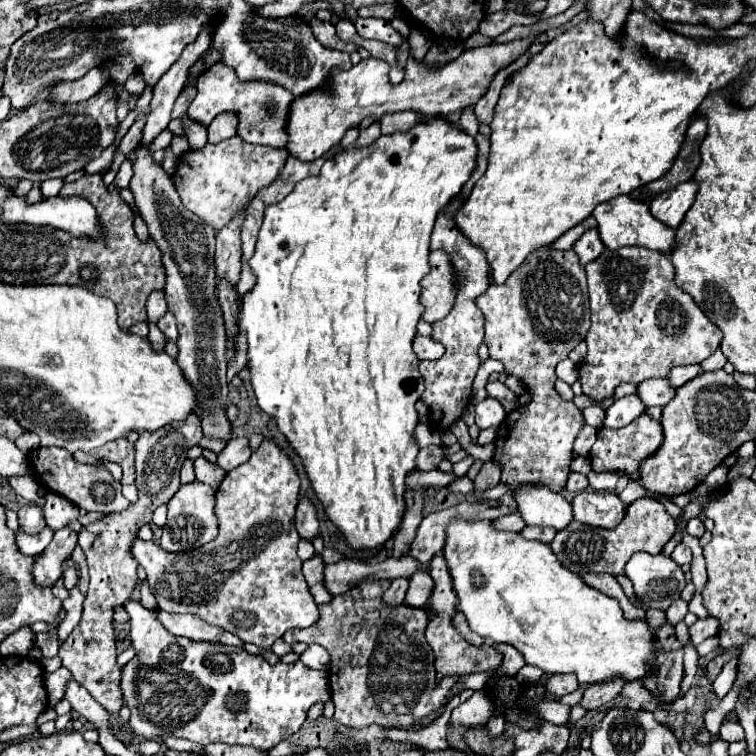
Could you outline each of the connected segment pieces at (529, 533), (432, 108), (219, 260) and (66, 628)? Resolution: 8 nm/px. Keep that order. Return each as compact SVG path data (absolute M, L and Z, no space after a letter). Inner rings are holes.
M526 525L526 529L522 529L520 535L524 539L536 539L536 541L542 541L542 543L550 543L552 537L556 535L556 531L550 529L550 527L528 527Z
M534 35L504 45L492 43L492 45L468 49L458 59L446 63L444 67L436 67L436 65L430 67L424 61L408 59L406 77L400 85L390 83L388 63L374 57L362 59L350 71L332 69L328 81L322 87L292 101L286 119L286 135L288 135L286 149L296 159L308 163L326 155L332 147L340 143L340 139L350 127L358 127L360 121L366 117L380 119L386 113L398 113L398 111L416 111L422 113L424 117L434 117L434 115L450 115L458 109L474 105L486 93L494 73L517 60L530 47L532 41Z
M244 213L234 217L224 229L216 235L216 281L226 279L232 287L236 287L236 281L240 277L240 227L244 221Z
M78 585L70 589L70 595L68 599L64 599L64 609L66 609L66 619L60 623L58 627L58 641L64 643L66 637L72 633L72 629L80 623L80 617L82 617L82 601L84 601L84 595L80 593Z

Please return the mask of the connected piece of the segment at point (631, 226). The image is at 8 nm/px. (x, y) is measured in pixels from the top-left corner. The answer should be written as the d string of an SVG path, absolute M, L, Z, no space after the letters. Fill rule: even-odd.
M618 195L602 205L598 205L592 213L598 221L598 233L600 239L604 243L604 247L608 249L620 249L626 245L640 245L652 251L664 251L670 253L674 247L674 229L666 227L664 223L660 223L656 217L652 217L648 203L634 199L632 195Z

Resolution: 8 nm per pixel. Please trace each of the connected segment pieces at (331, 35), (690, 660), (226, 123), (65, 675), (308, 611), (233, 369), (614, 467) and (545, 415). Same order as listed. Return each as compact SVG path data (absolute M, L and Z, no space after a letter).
M312 17L310 19L310 27L314 31L314 37L318 37L320 43L324 43L326 47L330 49L344 49L346 43L342 43L338 37L336 37L336 31L334 31L334 25L330 21L320 21L318 17Z
M684 643L682 645L684 651L684 679L682 679L682 695L690 689L692 679L696 675L696 667L698 667L698 651L692 643Z
M232 111L220 113L214 117L214 121L208 125L208 141L210 143L220 143L224 139L230 139L236 135L238 129L238 117Z
M60 667L58 671L44 675L44 687L48 691L50 703L56 703L64 697L64 685L68 679L72 679L72 673L66 667Z
M264 439L252 457L240 467L228 471L220 483L214 507L216 519L220 521L220 531L212 543L200 547L200 555L168 553L160 545L136 537L130 549L134 559L146 569L146 579L158 601L158 607L168 613L192 613L202 621L226 629L238 635L242 641L254 643L258 647L270 647L292 627L314 625L318 621L318 607L302 575L302 559L296 553L300 541L298 531L294 529L298 491L300 479L292 459L272 439Z
M240 333L238 343L236 343L236 357L228 363L228 379L232 379L238 371L242 371L246 367L246 337Z
M642 413L638 419L634 419L630 425L622 429L598 429L598 439L590 451L590 463L592 469L602 471L624 471L630 479L638 479L638 465L642 459L652 455L662 443L662 427L658 421L650 419L646 413Z
M542 247L508 277L504 285L492 283L478 299L478 309L484 313L484 329L486 337L484 343L490 349L490 357L498 359L504 365L506 375L512 375L522 381L524 389L530 393L530 401L520 409L508 413L508 417L498 427L496 437L496 451L494 461L502 467L500 483L516 493L520 487L526 485L546 485L550 491L560 493L566 485L570 475L570 461L574 457L574 441L584 427L582 411L574 405L574 401L564 401L556 389L556 365L568 357L568 353L584 341L590 329L590 303L588 303L588 289L586 289L586 273L584 267L578 263L578 255L574 251L558 251Z

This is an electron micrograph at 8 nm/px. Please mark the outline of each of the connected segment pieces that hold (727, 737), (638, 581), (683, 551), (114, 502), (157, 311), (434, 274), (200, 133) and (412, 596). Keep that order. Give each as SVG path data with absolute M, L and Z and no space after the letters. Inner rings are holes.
M726 721L726 723L722 723L720 737L722 737L724 741L728 741L728 743L740 741L740 739L744 739L744 729L740 727L740 723L730 723L730 721Z
M638 551L624 567L626 577L634 583L636 595L644 607L666 611L676 601L686 585L680 567L666 555L650 555Z
M680 543L670 557L672 557L678 565L684 565L684 563L690 563L690 561L692 561L692 551L690 551L684 543Z
M46 447L46 449L36 449L30 453L30 463L34 469L34 479L40 485L46 485L50 491L66 497L68 501L76 503L80 509L86 511L102 511L102 513L114 513L114 511L124 511L128 509L130 501L122 495L122 485L112 477L110 471L98 469L92 465L82 465L76 463L66 449L58 447Z
M162 291L150 293L148 303L146 303L146 311L148 311L148 321L158 323L158 321L162 319L162 315L168 311L168 309L166 309L166 301L164 301L164 293L162 293Z
M444 251L430 253L430 273L420 281L420 285L420 301L424 305L422 319L426 323L434 323L446 317L454 303L454 275L450 259Z
M182 115L182 125L184 125L184 133L188 137L190 149L200 149L206 145L206 127L194 119L190 119L188 115Z
M418 571L412 579L409 579L404 603L410 607L426 607L432 589L434 589L434 581L430 579L430 575L426 571Z

